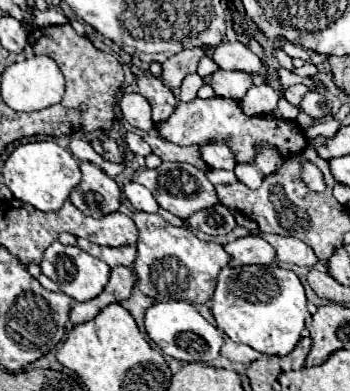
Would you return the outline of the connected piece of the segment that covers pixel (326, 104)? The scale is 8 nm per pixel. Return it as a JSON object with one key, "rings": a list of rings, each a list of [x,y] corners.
{"rings":[[[309,91],[303,101],[301,101],[301,107],[307,115],[319,119],[319,117],[325,117],[331,113],[331,101],[321,93],[321,91]]]}

